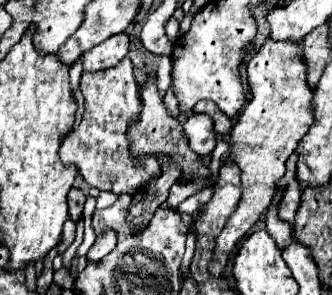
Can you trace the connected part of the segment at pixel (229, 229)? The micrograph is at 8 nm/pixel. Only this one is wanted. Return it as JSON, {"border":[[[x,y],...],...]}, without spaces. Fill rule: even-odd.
{"border":[[[266,40],[266,44],[254,52],[248,62],[248,86],[252,98],[230,132],[230,150],[224,156],[224,160],[230,158],[240,168],[242,198],[234,214],[228,218],[224,230],[216,238],[214,256],[208,264],[208,272],[216,278],[222,276],[236,244],[270,206],[276,184],[286,172],[286,160],[296,150],[300,136],[304,136],[308,130],[308,124],[312,124],[314,92],[306,84],[306,68],[304,62],[300,62],[300,48],[302,44],[280,44]]]}

